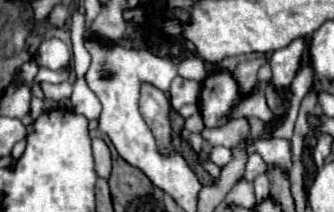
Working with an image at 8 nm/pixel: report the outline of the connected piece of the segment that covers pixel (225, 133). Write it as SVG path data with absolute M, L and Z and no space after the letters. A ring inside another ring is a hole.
M236 119L236 121L228 121L222 127L210 129L204 127L202 129L202 137L204 141L208 141L210 145L224 145L224 147L234 147L240 139L248 137L248 121L246 119Z

